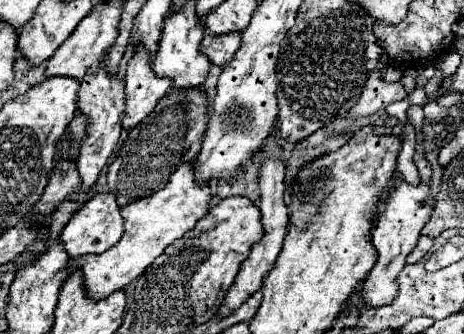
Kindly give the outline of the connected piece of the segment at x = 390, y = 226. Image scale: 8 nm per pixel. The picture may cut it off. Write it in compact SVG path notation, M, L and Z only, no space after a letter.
M398 180L396 190L390 194L390 198L386 200L378 220L376 220L376 228L372 232L372 244L376 244L376 264L370 270L364 288L362 288L362 298L366 298L366 304L372 308L380 308L390 304L396 296L398 296L398 284L396 278L400 274L400 270L406 264L406 256L412 252L412 248L416 248L416 240L426 224L426 220L432 216L432 208L426 204L430 186L420 182L418 186L412 186L404 180Z

